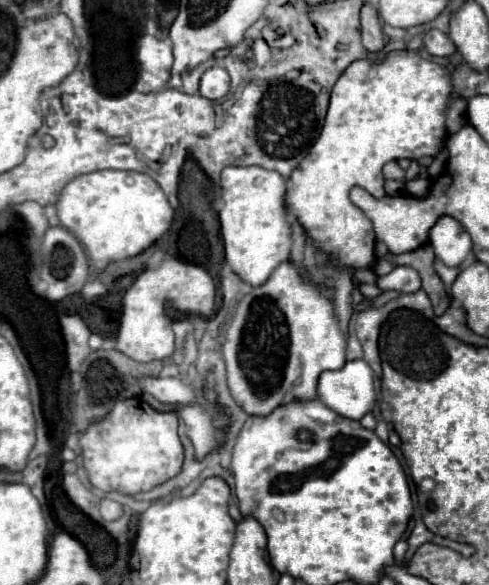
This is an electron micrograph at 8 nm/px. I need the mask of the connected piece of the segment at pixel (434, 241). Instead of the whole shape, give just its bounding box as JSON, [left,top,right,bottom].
[430,217,472,267]

